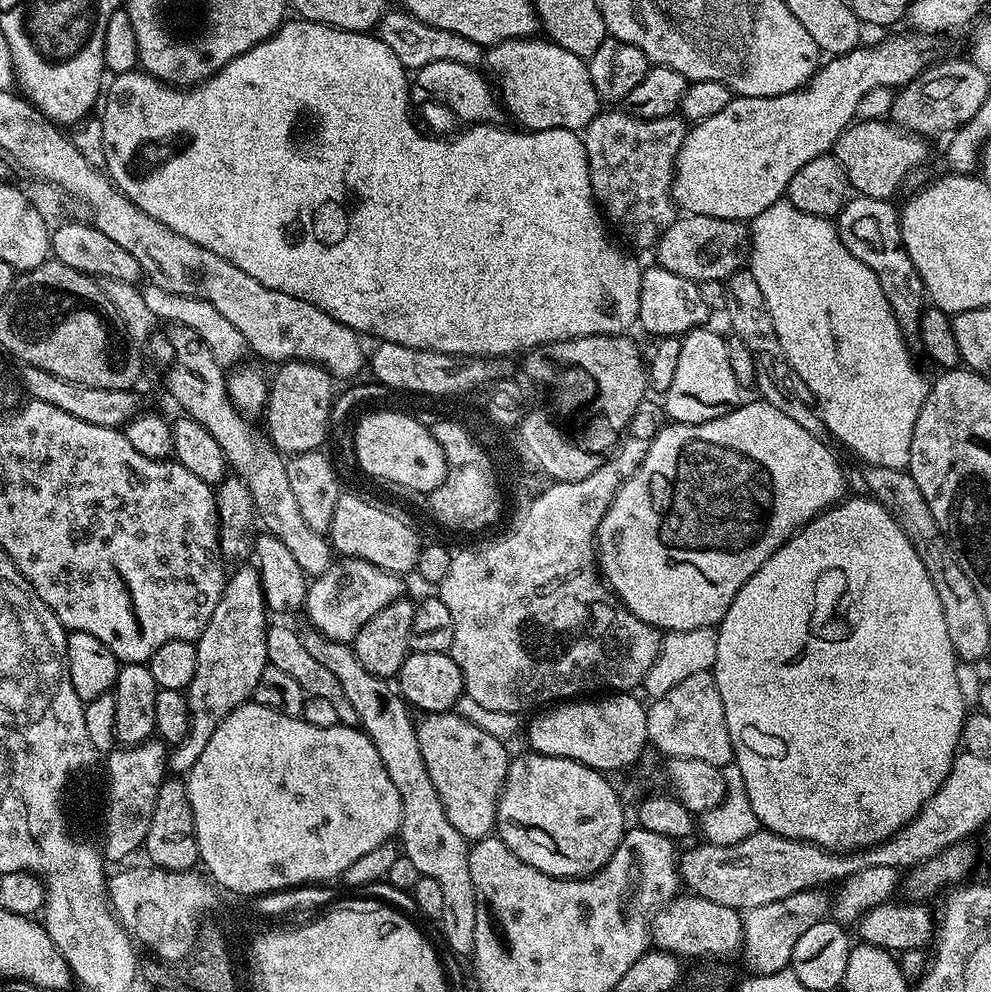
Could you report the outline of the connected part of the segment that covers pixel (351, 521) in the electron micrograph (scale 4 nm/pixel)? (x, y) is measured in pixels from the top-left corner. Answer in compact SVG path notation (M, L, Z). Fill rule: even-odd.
M348 490L341 491L338 506L334 506L334 518L326 533L333 549L341 557L349 556L370 562L387 572L411 573L418 562L422 539L400 516L363 500Z

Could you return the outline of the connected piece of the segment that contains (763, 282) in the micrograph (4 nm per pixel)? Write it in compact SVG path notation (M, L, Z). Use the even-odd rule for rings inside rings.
M781 202L762 210L750 222L751 251L747 259L747 267L752 273L754 282L758 282L758 287L762 289L762 298L766 298L766 310L770 310L770 318L774 322L774 330L778 334L778 342L782 342L782 350L790 362L790 366L802 378L804 387L808 389L815 407L824 419L824 424L828 427L829 433L833 437L837 436L854 455L868 466L890 466L891 468L907 469L910 458L910 442L914 438L914 426L918 422L918 414L922 406L928 400L929 381L924 381L922 373L916 369L916 364L912 361L912 356L908 353L909 341L906 339L904 331L898 326L898 318L886 302L886 294L882 294L882 286L870 270L854 255L846 246L842 246L840 241L840 231L829 217L806 214L798 210L794 205Z

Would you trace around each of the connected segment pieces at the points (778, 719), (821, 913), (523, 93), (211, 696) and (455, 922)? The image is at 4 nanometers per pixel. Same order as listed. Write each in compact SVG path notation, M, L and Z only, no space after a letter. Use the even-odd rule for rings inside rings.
M861 494L851 500L845 499L843 502L832 505L831 508L824 509L819 516L804 525L800 531L794 533L778 551L761 566L738 590L730 610L720 619L718 625L718 650L717 660L710 669L716 678L718 694L722 694L722 706L726 710L726 726L730 730L730 742L732 743L732 755L738 770L742 770L742 778L746 786L746 794L750 798L750 806L754 806L754 814L758 814L761 829L773 832L779 836L785 836L791 840L805 840L811 844L817 844L823 848L831 848L834 852L855 852L861 848L868 848L871 844L880 844L888 840L902 826L906 826L911 820L920 813L922 806L942 786L944 779L950 774L952 764L956 761L958 749L962 744L964 735L964 692L960 689L960 676L956 673L958 657L952 648L950 634L946 634L946 617L942 614L942 602L938 602L938 590L934 590L934 582L930 574L926 574L926 566L922 566L922 558L918 558L918 550L910 542L910 538L902 530L896 519L876 500Z
M811 888L798 894L790 894L790 898L782 898L778 902L766 902L766 906L747 909L743 917L742 957L748 963L749 973L765 976L791 965L798 938L802 938L802 934L806 934L810 926L829 919L830 896L826 893L827 891Z
M525 38L522 40L503 40L501 44L491 45L483 53L483 63L488 63L487 71L496 75L498 96L502 101L502 108L517 120L521 129L530 132L545 132L561 128L579 133L601 111L602 101L594 90L594 82L590 82L590 70L587 59L578 54L570 54L562 46L552 43L547 38Z
M240 566L236 573L229 575L224 582L222 598L218 598L218 606L214 606L214 614L210 614L210 622L206 622L206 630L202 630L199 640L195 641L198 654L198 670L194 670L194 678L190 678L190 686L186 689L188 709L190 710L190 730L182 742L168 752L167 771L172 774L187 774L198 762L202 750L206 750L206 742L218 726L241 704L252 700L254 686L258 686L258 678L262 678L262 670L267 666L266 634L270 627L270 609L264 600L265 586L260 577L260 569L255 566Z
M315 630L303 633L304 645L317 662L322 662L338 682L342 682L342 690L346 698L350 698L350 706L354 706L354 714L360 719L359 727L374 742L374 750L378 750L378 758L382 758L382 766L386 766L386 774L390 774L390 782L394 782L394 790L398 790L398 798L402 802L402 818L400 819L400 831L398 844L402 849L402 855L414 862L414 867L420 871L421 876L434 878L438 887L442 890L442 899L446 901L442 925L444 924L444 940L447 951L455 953L460 958L471 957L474 950L474 942L478 939L478 914L480 903L476 900L474 882L470 882L470 858L468 850L469 841L465 840L454 826L450 826L450 818L446 818L446 810L442 806L442 798L438 798L438 790L434 790L434 782L430 782L430 774L426 774L426 762L422 762L422 749L418 746L416 723L409 705L404 703L404 697L399 695L395 687L392 688L387 679L382 676L370 674L362 662L354 654L354 650L348 644L339 644L337 640L328 640Z

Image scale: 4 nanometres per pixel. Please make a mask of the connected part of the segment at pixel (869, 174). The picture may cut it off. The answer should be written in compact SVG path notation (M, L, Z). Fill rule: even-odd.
M857 119L836 139L834 155L846 174L849 185L859 195L892 200L900 187L905 187L911 172L923 169L928 160L929 141L915 132L897 128L887 119Z

